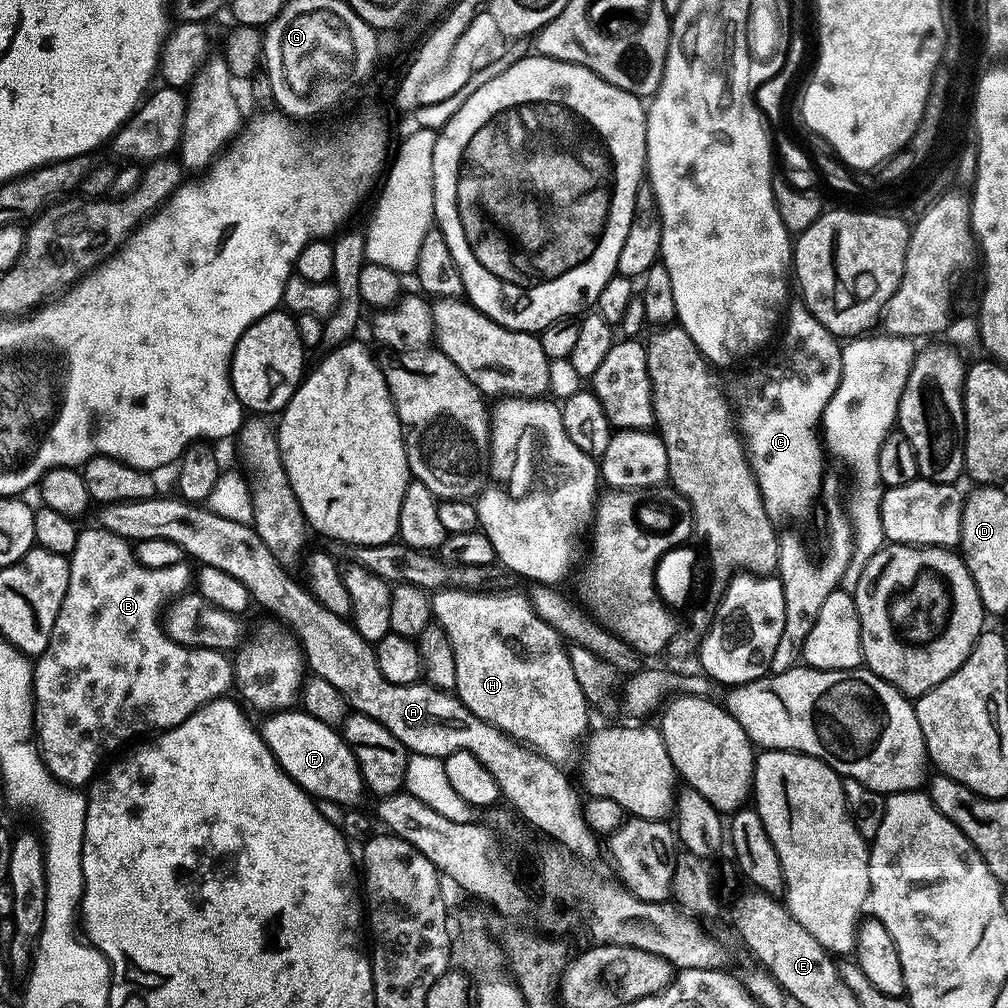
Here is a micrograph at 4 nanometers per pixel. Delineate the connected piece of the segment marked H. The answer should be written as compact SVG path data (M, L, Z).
M440 590L431 597L435 623L446 630L450 646L454 646L456 663L455 695L482 722L500 728L513 740L533 748L541 756L563 765L572 752L576 739L589 731L588 699L574 678L574 666L570 666L565 641L532 608L527 595L488 596L484 592Z

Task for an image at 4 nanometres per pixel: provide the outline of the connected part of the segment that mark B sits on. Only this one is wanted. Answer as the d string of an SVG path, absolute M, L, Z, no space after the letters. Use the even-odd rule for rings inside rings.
M84 526L80 528L78 542L74 542L74 550L68 565L70 566L70 582L66 586L66 598L62 598L62 610L58 610L58 618L54 618L54 630L50 634L47 650L41 656L35 657L34 660L32 670L32 698L36 709L34 734L38 739L38 747L52 776L64 784L84 786L97 775L98 769L105 763L104 755L107 752L122 747L127 740L134 739L139 732L159 734L168 728L186 722L186 718L190 718L190 714L194 714L194 710L198 710L202 705L208 704L212 700L221 699L227 693L224 691L233 687L234 681L232 678L232 660L225 653L215 652L209 648L187 648L174 642L164 633L161 618L162 609L176 597L183 596L185 592L189 591L194 580L193 569L188 569L187 563L181 562L165 568L147 568L136 559L133 545L129 541L123 540L121 536L105 528L99 526L86 528Z

